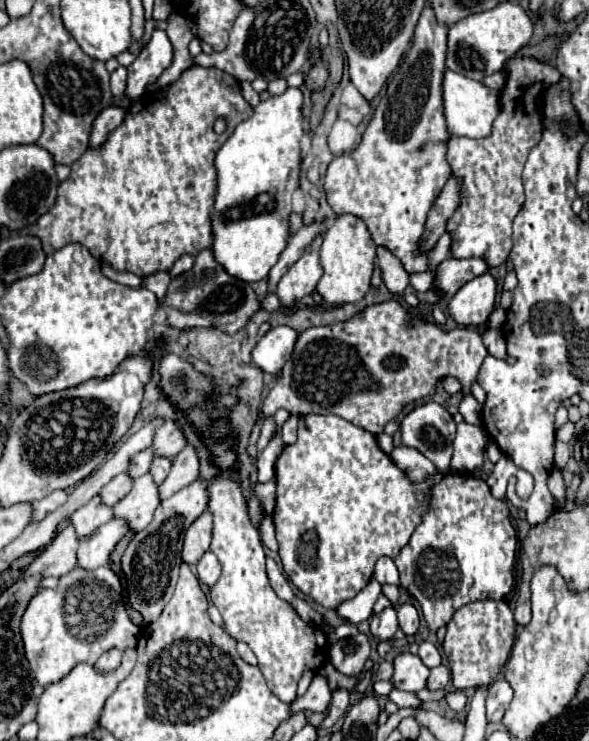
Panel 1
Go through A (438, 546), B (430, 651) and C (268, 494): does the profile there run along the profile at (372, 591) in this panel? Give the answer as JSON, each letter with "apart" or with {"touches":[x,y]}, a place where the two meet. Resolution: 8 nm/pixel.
{"A":"apart","B":"apart","C":"apart"}

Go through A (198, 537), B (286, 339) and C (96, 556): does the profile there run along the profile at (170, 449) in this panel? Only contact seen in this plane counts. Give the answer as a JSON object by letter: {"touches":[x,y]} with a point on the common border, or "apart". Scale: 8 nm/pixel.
{"A":"apart","B":"apart","C":"apart"}

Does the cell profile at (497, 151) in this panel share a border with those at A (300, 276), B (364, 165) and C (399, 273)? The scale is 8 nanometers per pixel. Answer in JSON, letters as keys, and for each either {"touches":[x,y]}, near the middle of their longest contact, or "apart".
{"A":"apart","B":{"touches":[446,158]},"C":"apart"}

